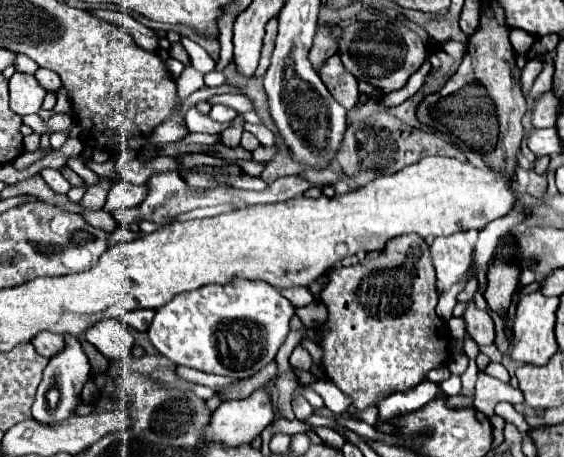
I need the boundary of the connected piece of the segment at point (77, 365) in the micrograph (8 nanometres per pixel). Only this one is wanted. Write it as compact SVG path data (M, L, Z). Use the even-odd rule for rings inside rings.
M68 335L66 337L66 347L64 351L60 351L56 357L52 357L48 361L48 367L44 371L44 379L36 391L36 399L34 399L34 405L32 405L32 417L38 421L38 423L62 423L64 419L72 417L78 403L80 403L80 393L82 393L82 387L84 383L90 379L90 363L88 363L88 357L84 355L80 343L78 343L78 337L72 337ZM56 389L58 391L58 401L56 401L56 407L50 409L50 403L48 403L48 391Z

